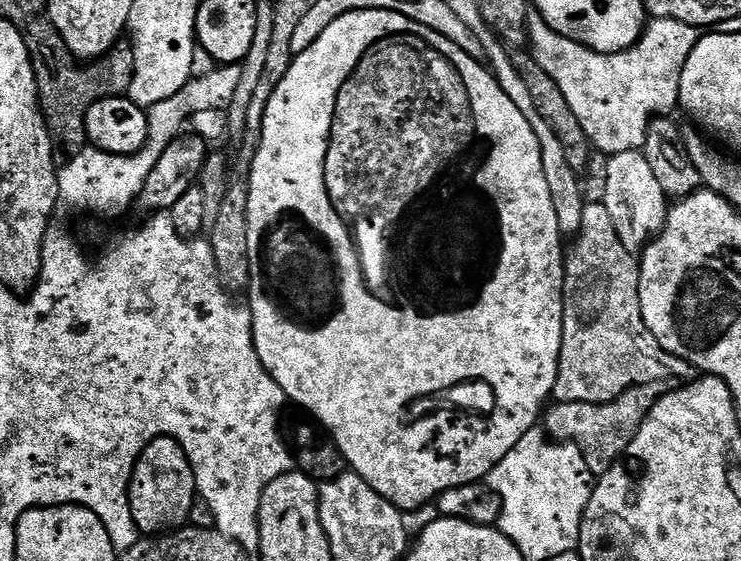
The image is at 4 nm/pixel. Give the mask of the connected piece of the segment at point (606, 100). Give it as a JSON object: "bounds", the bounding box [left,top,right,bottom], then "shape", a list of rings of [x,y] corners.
{"bounds":[554,18,701,158],"shape":[[[663,18],[641,37],[639,43],[622,52],[598,52],[589,48],[579,39],[560,40],[556,44],[554,60],[564,73],[574,80],[583,92],[583,99],[592,103],[592,116],[600,123],[600,132],[596,136],[595,147],[609,157],[616,158],[626,152],[643,149],[648,140],[648,131],[652,128],[652,119],[668,112],[680,100],[680,83],[684,80],[684,67],[689,67],[700,43],[701,33],[695,27],[681,20]]]}

